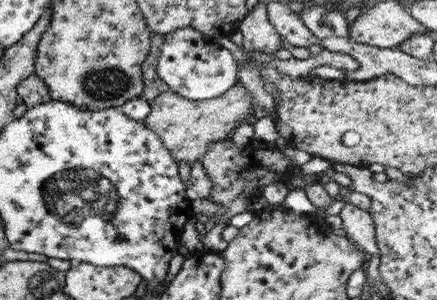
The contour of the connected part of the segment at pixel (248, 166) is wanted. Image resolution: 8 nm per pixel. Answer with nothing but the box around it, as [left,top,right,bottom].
[200,137,293,206]

